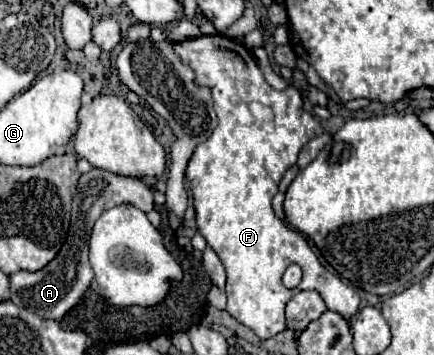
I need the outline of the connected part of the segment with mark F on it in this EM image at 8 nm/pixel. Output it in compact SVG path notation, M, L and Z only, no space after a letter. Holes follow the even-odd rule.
M213 34L181 42L165 38L165 42L169 42L181 62L195 72L195 84L207 86L211 90L215 112L219 118L219 124L211 136L193 150L193 156L187 164L185 180L197 212L197 228L227 270L227 312L241 324L249 326L259 338L271 338L285 330L283 308L287 300L301 290L315 290L329 310L335 310L345 320L349 320L359 309L359 295L354 286L346 283L337 274L329 272L319 262L305 236L297 230L291 230L283 220L275 216L271 208L271 200L277 194L279 180L285 170L297 162L301 146L307 144L311 138L323 134L323 126L309 112L305 112L301 92L295 86L287 86L285 90L273 90L265 82L263 72L251 50L235 38ZM289 264L299 264L303 270L303 282L293 290L285 288L281 282L281 276Z

